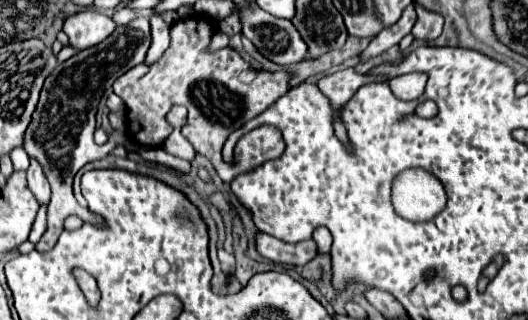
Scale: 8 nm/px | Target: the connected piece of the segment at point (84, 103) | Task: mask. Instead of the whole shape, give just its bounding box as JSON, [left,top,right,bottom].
[24,19,150,251]

